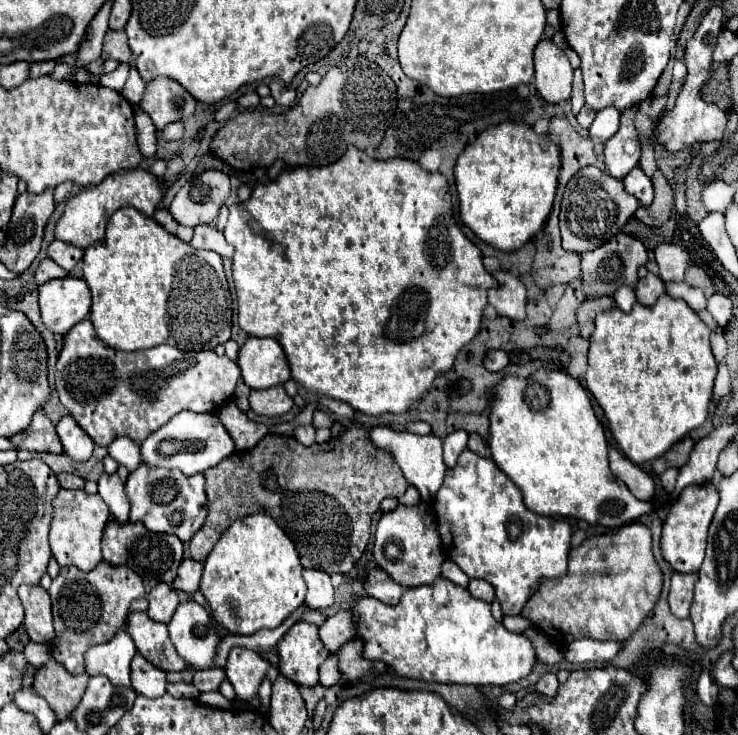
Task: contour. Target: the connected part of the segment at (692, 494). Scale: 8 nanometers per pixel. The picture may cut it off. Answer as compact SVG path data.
M702 484L702 486L686 486L678 500L670 506L670 512L662 526L662 554L664 560L676 570L676 572L698 572L698 566L704 560L704 548L706 548L706 534L708 526L712 522L712 516L718 506L718 490L714 484Z

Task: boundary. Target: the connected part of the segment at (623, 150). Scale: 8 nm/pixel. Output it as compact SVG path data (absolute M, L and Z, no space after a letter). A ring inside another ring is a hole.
M638 104L626 108L622 112L618 132L604 144L606 168L618 180L628 176L628 172L638 164L638 158L640 158L640 142L634 130L636 112L638 112Z

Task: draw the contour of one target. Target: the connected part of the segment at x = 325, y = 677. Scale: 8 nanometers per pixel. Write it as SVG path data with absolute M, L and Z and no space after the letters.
M330 656L322 668L320 668L320 684L322 686L334 686L342 680L342 672L338 670L338 658Z

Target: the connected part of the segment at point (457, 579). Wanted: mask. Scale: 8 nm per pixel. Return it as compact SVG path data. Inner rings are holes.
M446 558L444 564L442 564L442 576L448 578L450 582L462 586L462 588L466 588L466 586L468 586L468 580L470 580L470 578L468 578L460 568L458 568L458 564L452 562L450 558Z

